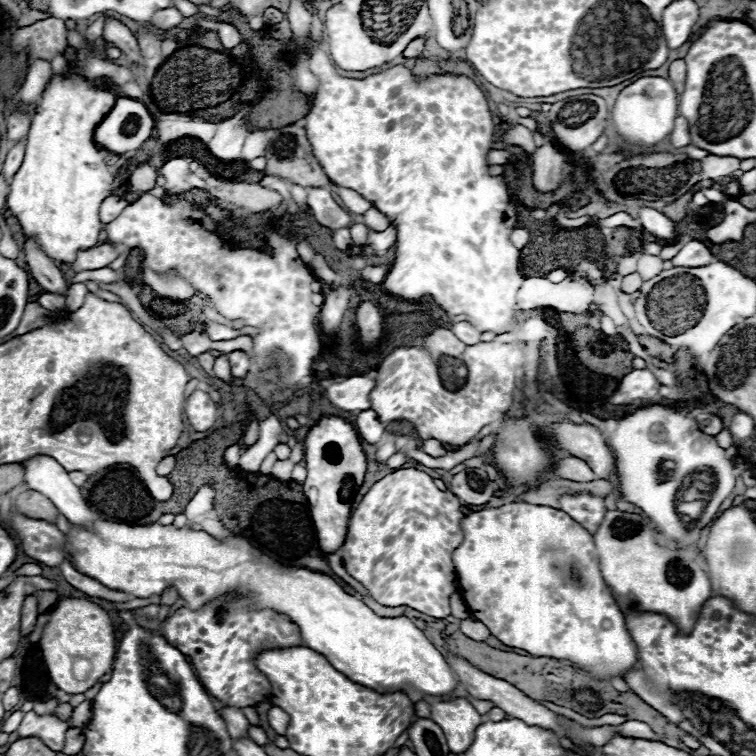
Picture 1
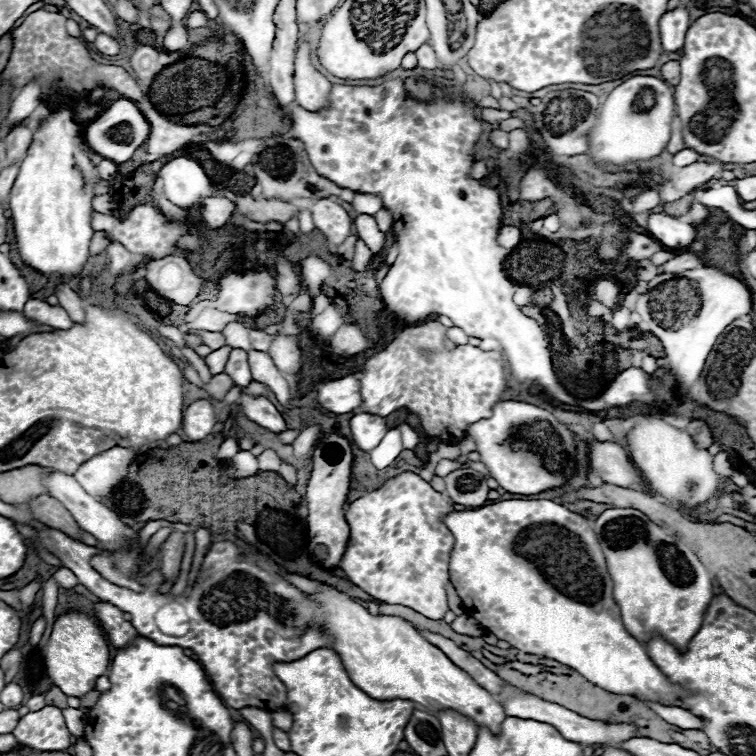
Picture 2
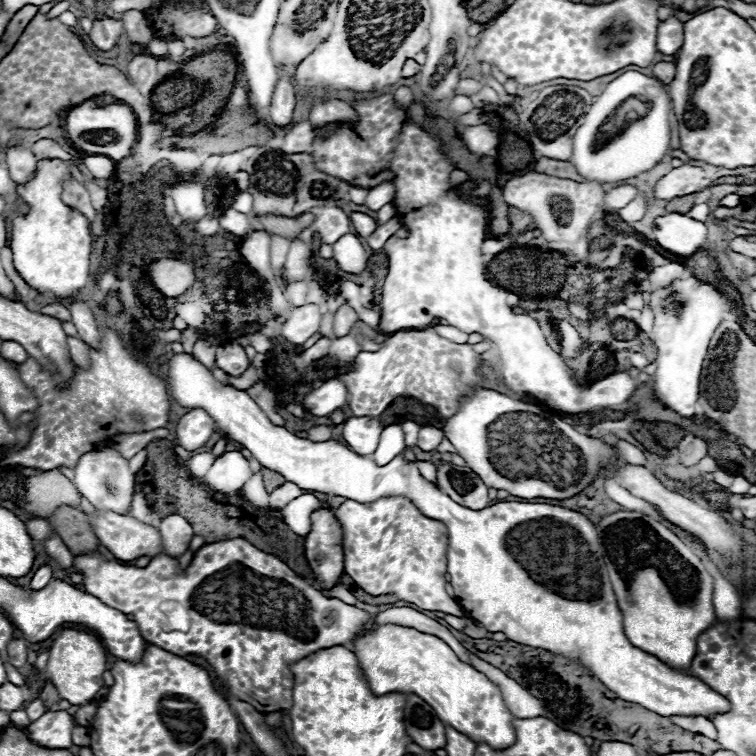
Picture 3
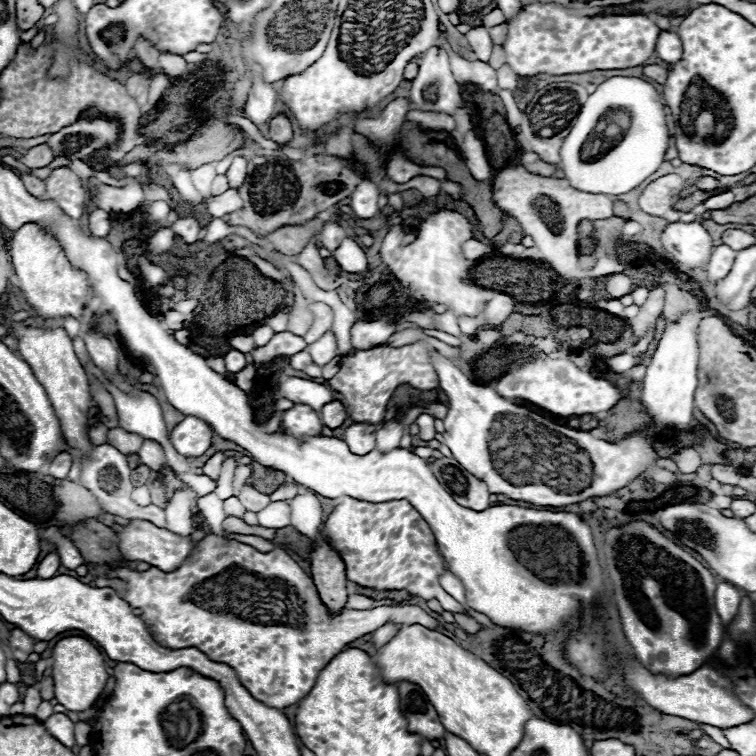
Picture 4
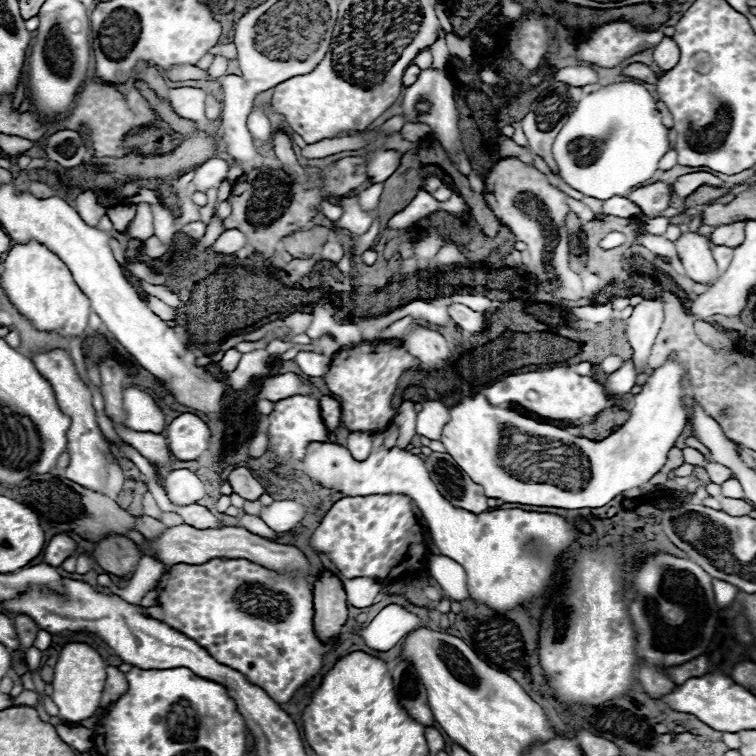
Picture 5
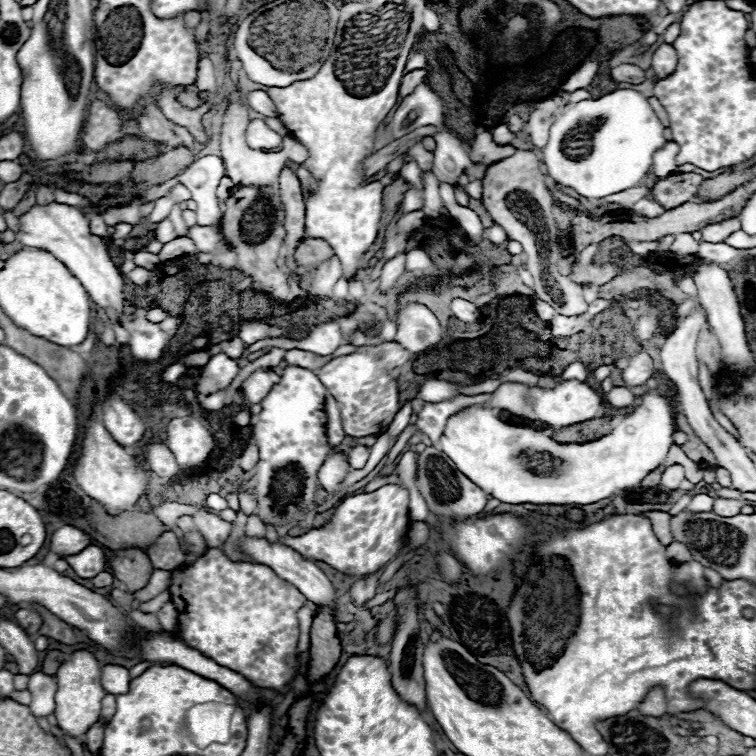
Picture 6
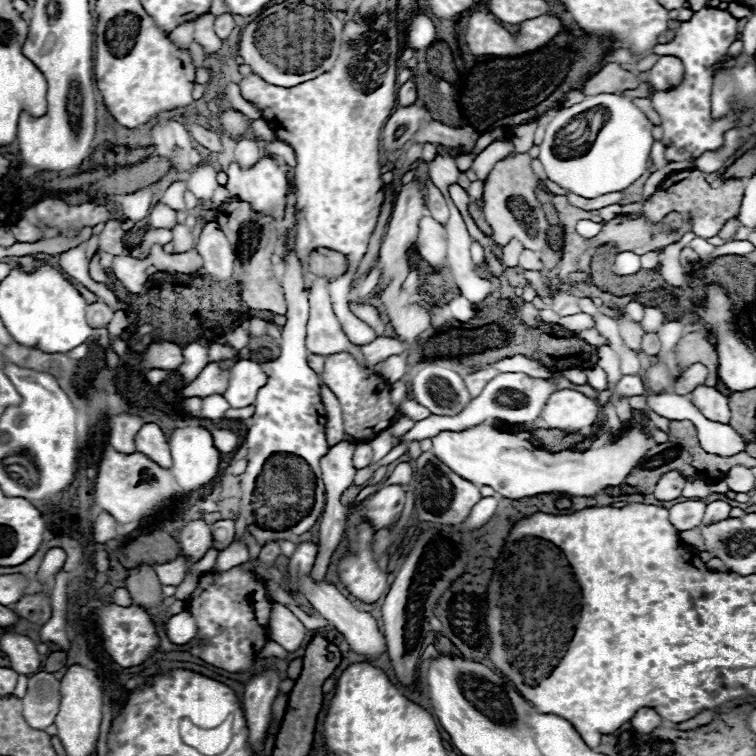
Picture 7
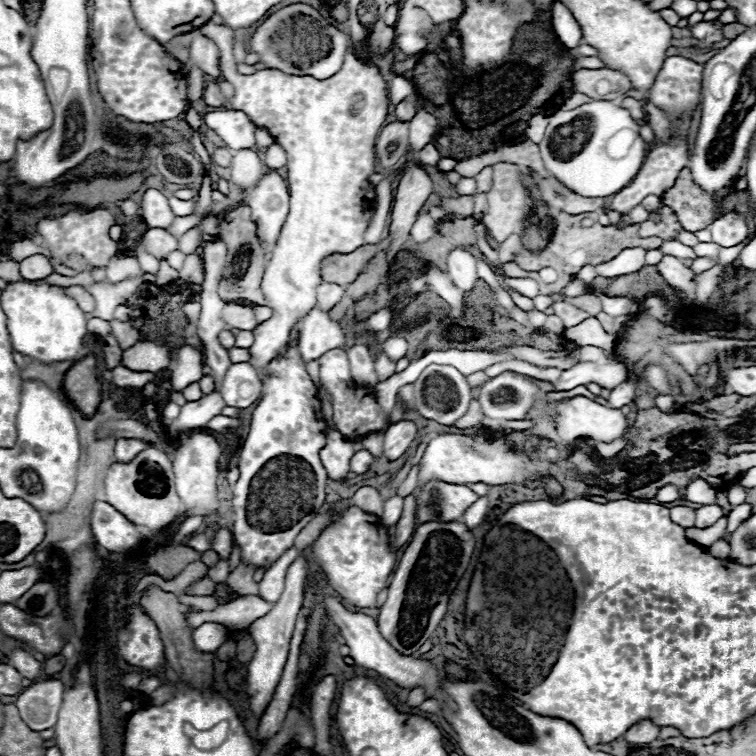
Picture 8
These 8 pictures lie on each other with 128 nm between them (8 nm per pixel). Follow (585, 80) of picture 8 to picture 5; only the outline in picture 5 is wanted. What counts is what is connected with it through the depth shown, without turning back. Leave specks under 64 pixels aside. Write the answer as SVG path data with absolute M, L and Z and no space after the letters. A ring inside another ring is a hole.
M640 62L626 66L626 68L622 70L622 74L624 74L624 76L630 76L630 78L636 78L636 80L644 80L644 82L648 82L648 84L654 84L654 82L658 80L656 74L654 74L646 64L640 64Z

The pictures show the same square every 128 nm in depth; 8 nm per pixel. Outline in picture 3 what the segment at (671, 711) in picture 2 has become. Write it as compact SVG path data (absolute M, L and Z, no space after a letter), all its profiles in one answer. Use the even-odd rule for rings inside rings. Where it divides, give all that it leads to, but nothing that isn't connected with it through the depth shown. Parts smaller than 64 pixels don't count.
M676 716L676 718L672 718L672 722L676 722L684 730L692 730L696 734L704 734L704 736L708 736L712 740L718 738L716 728L714 728L714 724L708 718L700 718L700 716Z

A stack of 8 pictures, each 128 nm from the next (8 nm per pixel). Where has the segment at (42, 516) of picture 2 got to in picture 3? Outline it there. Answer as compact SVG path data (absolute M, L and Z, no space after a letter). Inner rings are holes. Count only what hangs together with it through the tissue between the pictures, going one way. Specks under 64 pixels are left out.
M62 506L52 518L48 518L48 522L54 526L54 530L74 556L98 552L100 540L96 538L94 528L84 512L70 506Z

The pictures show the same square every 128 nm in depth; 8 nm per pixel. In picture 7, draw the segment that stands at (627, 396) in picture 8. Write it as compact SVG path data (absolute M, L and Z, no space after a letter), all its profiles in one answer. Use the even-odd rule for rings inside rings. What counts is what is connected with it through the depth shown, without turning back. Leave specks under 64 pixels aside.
M634 374L634 376L622 376L620 382L614 388L614 396L618 396L618 398L638 396L638 394L646 394L644 380L638 374Z

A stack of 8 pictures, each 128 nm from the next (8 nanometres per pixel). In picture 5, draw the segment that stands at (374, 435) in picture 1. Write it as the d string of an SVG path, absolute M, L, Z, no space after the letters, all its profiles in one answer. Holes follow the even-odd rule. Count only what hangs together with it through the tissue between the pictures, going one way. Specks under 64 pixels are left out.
M350 434L346 448L354 456L354 460L366 460L372 448L372 434Z

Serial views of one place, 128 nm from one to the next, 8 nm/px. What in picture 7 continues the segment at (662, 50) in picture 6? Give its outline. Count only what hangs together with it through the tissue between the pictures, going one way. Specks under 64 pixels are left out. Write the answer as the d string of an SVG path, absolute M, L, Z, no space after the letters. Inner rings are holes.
M662 56L648 72L648 82L656 92L676 88L684 80L684 66L676 56Z

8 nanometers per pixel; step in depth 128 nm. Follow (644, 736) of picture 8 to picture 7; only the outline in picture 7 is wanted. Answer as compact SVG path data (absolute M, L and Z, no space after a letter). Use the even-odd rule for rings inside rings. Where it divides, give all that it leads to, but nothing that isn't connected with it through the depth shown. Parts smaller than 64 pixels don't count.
M648 708L638 710L636 716L632 718L632 730L638 734L650 734L652 730L660 728L660 724L662 724L662 718L654 710L648 710Z

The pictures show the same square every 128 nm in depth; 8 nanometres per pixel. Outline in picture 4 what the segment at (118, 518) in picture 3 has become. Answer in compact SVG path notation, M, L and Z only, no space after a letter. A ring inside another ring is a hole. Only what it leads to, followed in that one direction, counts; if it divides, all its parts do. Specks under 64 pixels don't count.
M134 520L130 526L122 526L122 532L116 532L116 534L120 538L120 550L122 550L126 560L148 562L148 564L152 564L152 566L156 566L164 572L172 572L180 564L184 564L198 546L192 540L192 536L174 534L174 532L158 528L158 526L154 526L152 522L146 522L146 520Z

